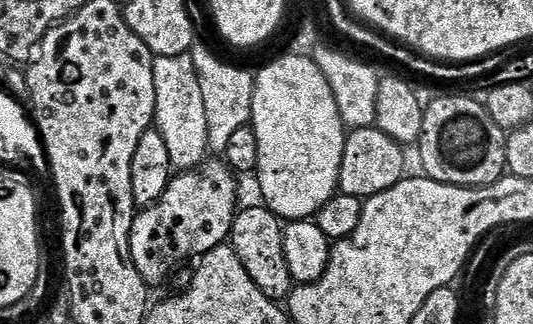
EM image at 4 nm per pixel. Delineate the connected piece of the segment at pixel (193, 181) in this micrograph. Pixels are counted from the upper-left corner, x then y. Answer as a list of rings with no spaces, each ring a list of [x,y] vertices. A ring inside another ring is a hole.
[[[206,158],[195,168],[181,170],[172,177],[158,200],[149,207],[142,207],[133,217],[131,226],[131,262],[139,270],[139,278],[150,286],[161,284],[184,260],[206,256],[220,244],[230,239],[233,220],[239,211],[238,177],[221,158]]]

